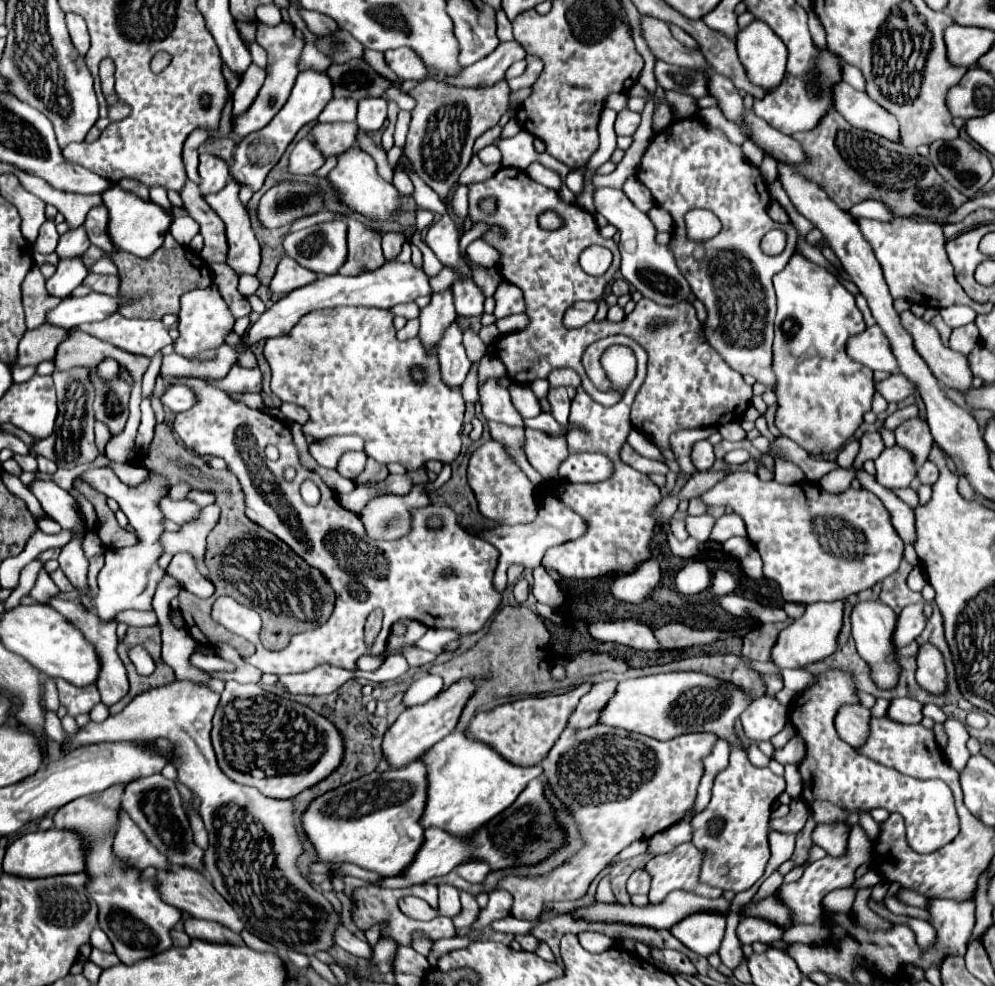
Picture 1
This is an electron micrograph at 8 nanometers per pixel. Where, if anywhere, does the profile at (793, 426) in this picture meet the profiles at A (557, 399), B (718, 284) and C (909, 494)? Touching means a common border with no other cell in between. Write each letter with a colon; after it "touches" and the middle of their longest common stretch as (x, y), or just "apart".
A: apart
B: touches (774, 320)
C: apart

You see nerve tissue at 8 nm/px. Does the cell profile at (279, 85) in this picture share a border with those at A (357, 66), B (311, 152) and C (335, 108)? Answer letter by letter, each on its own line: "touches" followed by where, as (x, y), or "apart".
A: apart
B: apart
C: apart

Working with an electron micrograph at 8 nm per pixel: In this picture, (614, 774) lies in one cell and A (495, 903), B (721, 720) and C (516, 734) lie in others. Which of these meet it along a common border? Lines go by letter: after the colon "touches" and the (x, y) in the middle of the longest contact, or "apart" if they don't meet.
A: touches (511, 896)
B: touches (655, 737)
C: touches (553, 745)

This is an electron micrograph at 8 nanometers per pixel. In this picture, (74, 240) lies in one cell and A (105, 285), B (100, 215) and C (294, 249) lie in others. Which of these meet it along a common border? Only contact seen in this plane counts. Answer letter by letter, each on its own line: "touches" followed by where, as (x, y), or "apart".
A: apart
B: touches (87, 235)
C: apart

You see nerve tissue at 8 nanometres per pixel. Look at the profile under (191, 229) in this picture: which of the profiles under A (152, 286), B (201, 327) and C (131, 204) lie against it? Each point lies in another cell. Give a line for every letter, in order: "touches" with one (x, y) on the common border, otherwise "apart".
A: touches (177, 241)
B: apart
C: touches (172, 221)

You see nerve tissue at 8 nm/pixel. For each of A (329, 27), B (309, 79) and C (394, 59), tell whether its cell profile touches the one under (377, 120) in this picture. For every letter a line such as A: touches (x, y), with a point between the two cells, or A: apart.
A: apart
B: apart
C: apart

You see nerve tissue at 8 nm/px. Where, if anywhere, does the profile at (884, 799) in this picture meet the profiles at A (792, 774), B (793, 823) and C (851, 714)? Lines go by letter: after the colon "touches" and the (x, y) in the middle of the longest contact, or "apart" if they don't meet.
A: touches (801, 780)
B: touches (806, 804)
C: touches (835, 727)

